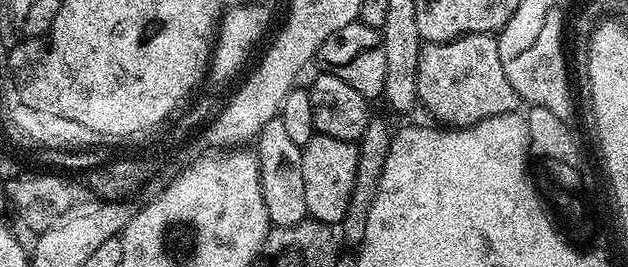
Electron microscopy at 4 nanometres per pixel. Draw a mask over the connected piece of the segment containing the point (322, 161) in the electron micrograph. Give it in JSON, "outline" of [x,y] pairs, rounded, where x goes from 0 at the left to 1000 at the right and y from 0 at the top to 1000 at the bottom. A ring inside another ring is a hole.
{"outline":[[[502,494],[492,536],[481,547],[484,625],[484,760],[489,801],[514,843],[537,846],[554,790],[554,745],[561,745],[561,700],[567,685],[570,547],[562,528],[529,521],[529,506]]]}

